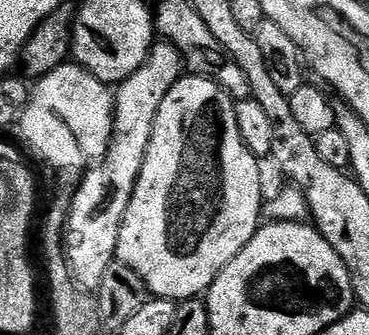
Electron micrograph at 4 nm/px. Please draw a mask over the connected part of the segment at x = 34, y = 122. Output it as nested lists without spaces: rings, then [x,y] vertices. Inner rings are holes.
[[[64,64],[34,83],[31,99],[23,109],[23,117],[17,123],[23,129],[23,138],[56,171],[74,166],[90,167],[103,159],[111,146],[111,133],[115,127],[115,95],[108,83],[97,80],[78,64]]]

